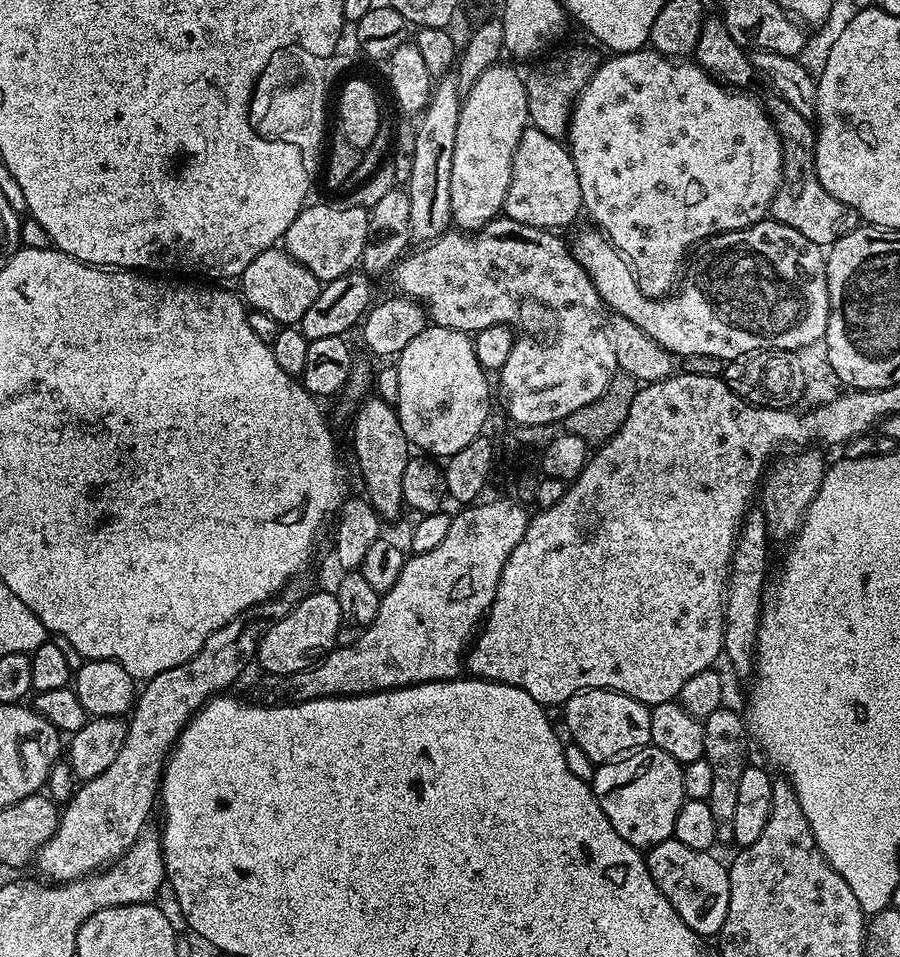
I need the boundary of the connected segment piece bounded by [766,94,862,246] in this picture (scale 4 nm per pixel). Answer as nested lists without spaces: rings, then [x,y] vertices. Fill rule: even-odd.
[[[777,94],[769,95],[769,97],[769,100],[766,100],[766,111],[776,128],[780,145],[784,151],[784,178],[780,181],[780,189],[776,191],[776,196],[772,199],[771,219],[798,230],[798,234],[810,238],[810,242],[821,246],[831,246],[834,242],[838,242],[838,238],[846,238],[846,234],[850,234],[856,228],[861,227],[860,215],[850,206],[838,202],[838,198],[834,198],[825,190],[822,182],[818,182],[818,174],[816,173],[816,132],[810,120],[794,110],[789,102],[784,101]]]

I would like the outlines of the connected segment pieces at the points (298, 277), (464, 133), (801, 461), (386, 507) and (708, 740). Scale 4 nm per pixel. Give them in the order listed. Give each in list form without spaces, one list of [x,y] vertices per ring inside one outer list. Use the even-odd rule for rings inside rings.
[[[283,247],[267,248],[246,270],[238,277],[239,291],[242,299],[249,309],[270,314],[281,326],[299,325],[302,314],[310,310],[314,298],[318,298],[322,282],[302,262],[298,262],[293,256],[288,255]]]
[[[504,62],[496,63],[492,68],[486,70],[486,74],[482,74],[482,78],[478,78],[474,82],[472,88],[467,89],[466,95],[463,97],[460,105],[460,113],[458,114],[457,134],[454,142],[454,158],[450,173],[450,210],[452,211],[451,223],[457,229],[463,230],[469,234],[474,234],[482,226],[486,226],[490,221],[497,219],[501,215],[504,207],[504,199],[506,198],[506,190],[510,190],[510,178],[512,177],[512,163],[514,162],[514,154],[518,142],[522,138],[525,128],[529,127],[528,119],[528,103],[526,102],[526,86],[524,85],[525,77],[519,76],[512,68],[507,68]]]
[[[800,452],[797,456],[788,456],[785,460],[779,460],[777,459],[767,469],[762,481],[762,491],[758,496],[758,504],[760,502],[759,507],[764,513],[769,537],[773,541],[788,542],[799,530],[810,502],[814,502],[814,498],[822,486],[826,463],[824,464],[823,458],[816,452]]]
[[[368,398],[357,408],[360,409],[352,426],[352,448],[356,451],[356,464],[360,467],[364,488],[368,491],[366,499],[381,518],[392,520],[406,508],[402,474],[410,457],[410,445],[393,405],[379,398]]]
[[[722,706],[714,710],[702,721],[704,725],[704,759],[710,762],[710,770],[714,770],[714,783],[710,789],[710,798],[707,800],[710,810],[720,819],[716,826],[717,841],[732,840],[732,815],[734,805],[738,803],[738,778],[742,778],[742,770],[750,766],[748,760],[748,744],[750,733],[743,715],[740,716],[729,706]]]

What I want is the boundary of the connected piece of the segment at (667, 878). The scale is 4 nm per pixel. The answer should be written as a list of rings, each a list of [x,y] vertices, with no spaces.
[[[675,838],[658,842],[647,849],[646,859],[650,878],[658,890],[674,906],[674,910],[699,936],[705,938],[719,937],[726,922],[726,910],[730,910],[730,878],[725,861],[715,860],[711,851],[690,850]]]

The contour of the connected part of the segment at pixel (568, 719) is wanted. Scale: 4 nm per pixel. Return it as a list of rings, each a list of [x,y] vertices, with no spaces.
[[[587,688],[584,692],[575,692],[574,695],[562,706],[564,712],[564,724],[568,727],[571,743],[582,746],[586,754],[596,765],[608,763],[609,760],[615,760],[629,752],[635,752],[638,748],[649,747],[652,743],[650,738],[650,714],[651,707],[634,698],[630,698],[621,692],[614,692],[610,688]]]

